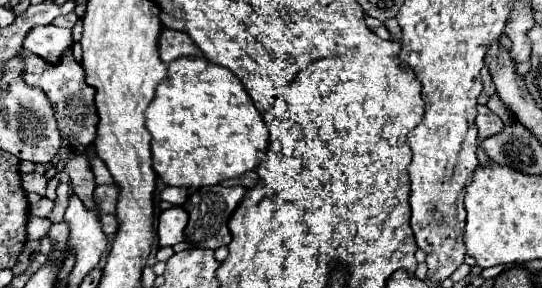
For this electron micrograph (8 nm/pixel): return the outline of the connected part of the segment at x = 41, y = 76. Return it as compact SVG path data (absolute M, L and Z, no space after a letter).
M20 49L20 55L26 63L24 75L22 75L26 85L42 89L44 95L50 99L62 141L68 143L68 147L60 145L60 149L58 149L58 157L60 157L58 171L62 171L62 167L66 165L66 161L70 157L70 149L74 149L74 147L88 149L96 139L96 127L98 127L98 113L96 113L96 105L94 105L96 89L86 83L86 71L80 63L76 63L72 49L64 51L60 55L58 63L48 63L46 59L42 59L42 57L38 57L36 53L30 53L30 51L26 51L26 55L24 55L24 49Z

